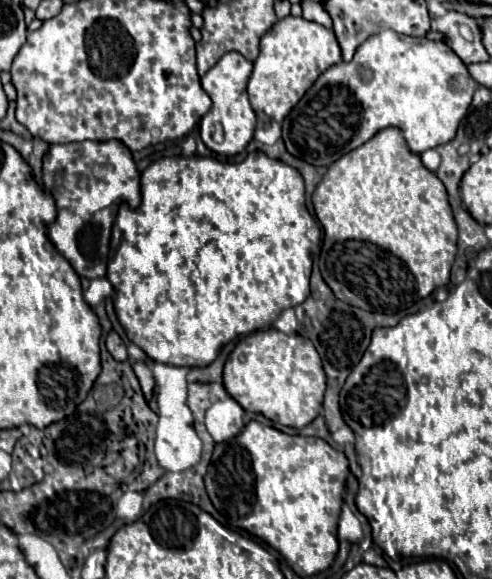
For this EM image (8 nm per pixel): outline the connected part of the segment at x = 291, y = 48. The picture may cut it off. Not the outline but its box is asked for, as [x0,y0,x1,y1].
[248,16,342,122]

